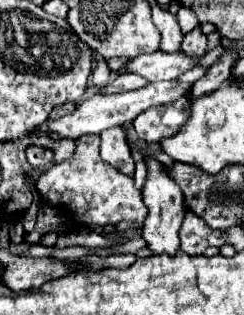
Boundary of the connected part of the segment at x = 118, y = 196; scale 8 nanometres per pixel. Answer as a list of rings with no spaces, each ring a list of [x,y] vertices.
[[[97,134],[83,136],[83,140],[77,140],[73,158],[61,164],[53,164],[49,170],[45,170],[39,176],[35,188],[45,200],[49,200],[63,212],[63,216],[73,228],[105,226],[115,224],[119,220],[145,222],[147,218],[147,206],[143,204],[141,192],[135,188],[133,180],[101,160]]]

